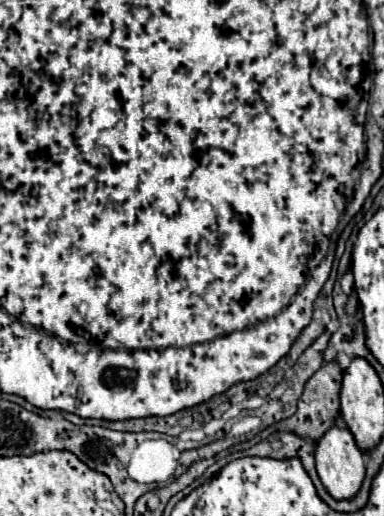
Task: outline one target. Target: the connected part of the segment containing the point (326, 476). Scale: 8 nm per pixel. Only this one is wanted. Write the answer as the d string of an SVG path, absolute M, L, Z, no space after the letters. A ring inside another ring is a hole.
M333 425L319 441L315 447L315 461L317 461L317 473L319 479L323 481L325 489L335 497L335 499L351 499L363 479L365 479L365 463L363 463L363 451L357 447L353 433L347 427L337 427Z

